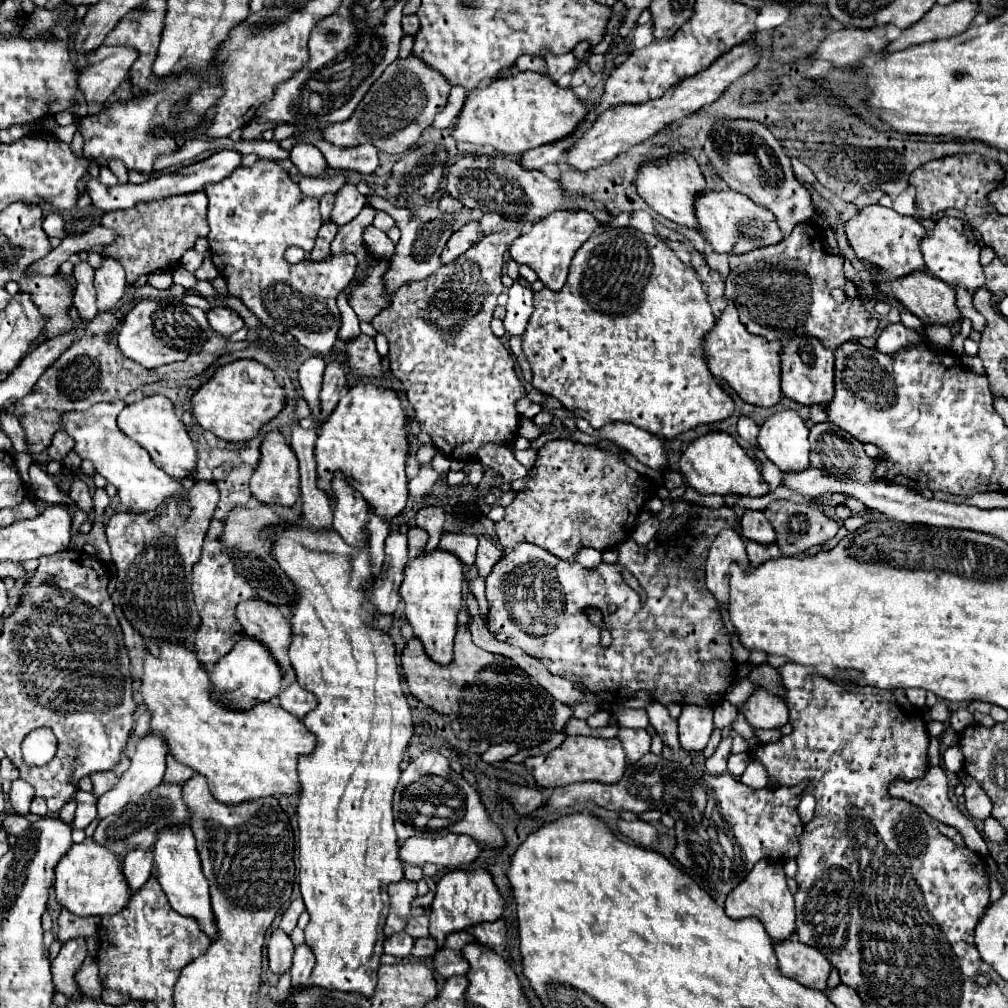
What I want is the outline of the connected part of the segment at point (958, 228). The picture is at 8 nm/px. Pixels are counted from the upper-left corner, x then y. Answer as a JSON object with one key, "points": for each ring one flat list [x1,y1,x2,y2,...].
{"points":[[941,217,931,231,927,231,925,239,921,241,921,253,925,259,925,267,931,275,939,277,941,281,949,285,959,285,965,287,967,291,975,291,983,287,985,275,979,263,979,243,973,235,973,231,967,231,963,221,957,217]]}

